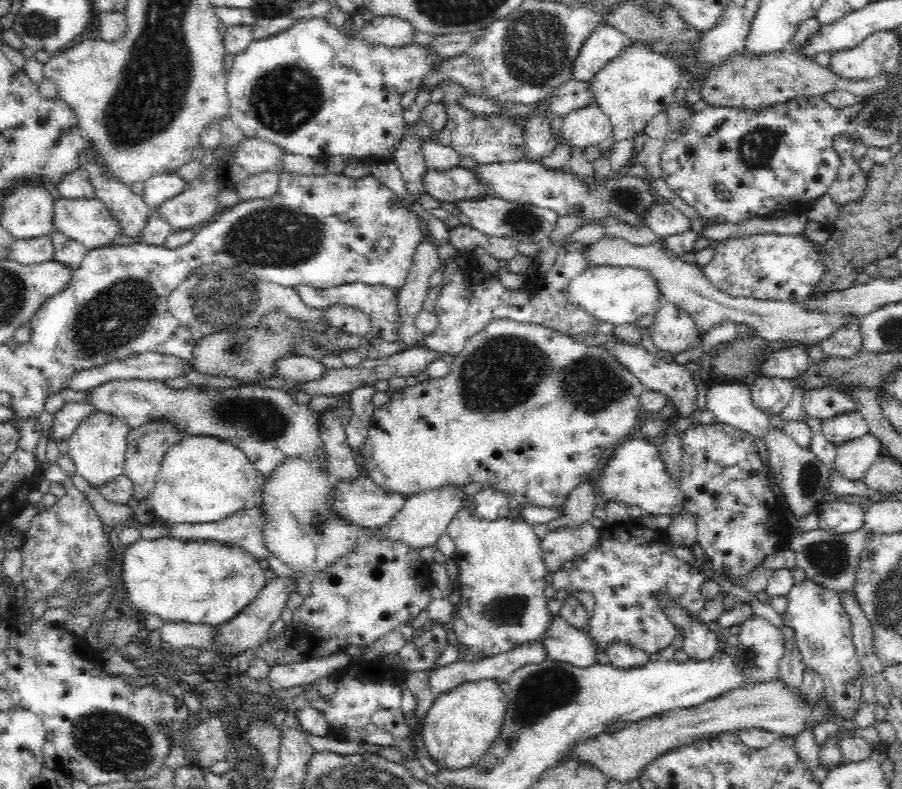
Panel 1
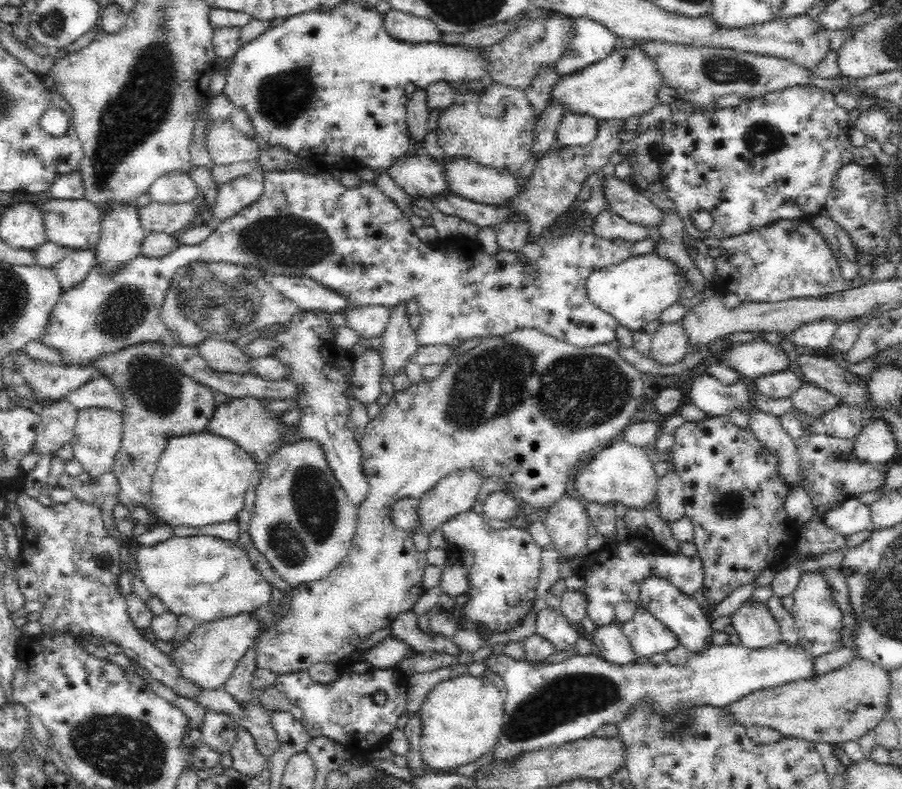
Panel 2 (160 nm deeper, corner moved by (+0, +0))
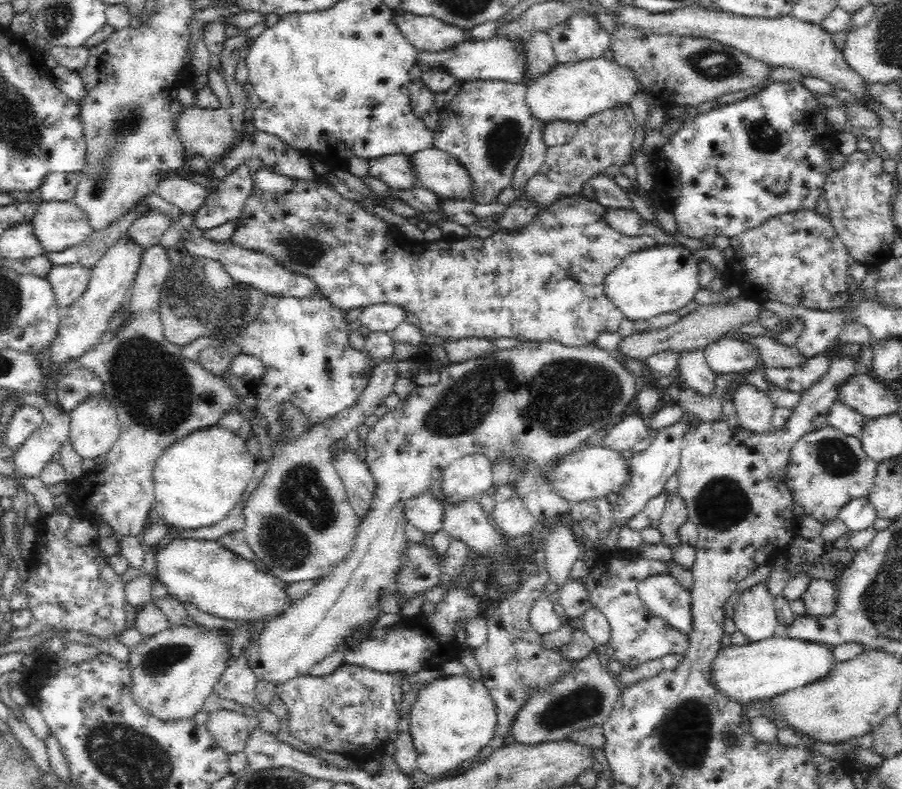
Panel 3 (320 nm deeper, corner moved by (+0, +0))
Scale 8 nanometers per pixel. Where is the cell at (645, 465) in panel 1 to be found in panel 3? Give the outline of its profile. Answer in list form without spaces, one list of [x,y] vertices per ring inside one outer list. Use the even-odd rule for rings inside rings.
[[[587,446],[567,458],[550,474],[548,483],[557,494],[570,504],[584,504],[596,498],[611,498],[620,496],[632,481],[631,462],[624,454],[608,447]]]

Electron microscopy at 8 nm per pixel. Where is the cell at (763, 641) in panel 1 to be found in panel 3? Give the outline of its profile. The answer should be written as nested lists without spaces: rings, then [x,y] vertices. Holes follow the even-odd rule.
[[[760,582],[742,592],[735,605],[733,620],[738,630],[746,637],[748,643],[766,640],[777,634],[779,622],[774,607],[774,598],[768,593],[766,582]]]

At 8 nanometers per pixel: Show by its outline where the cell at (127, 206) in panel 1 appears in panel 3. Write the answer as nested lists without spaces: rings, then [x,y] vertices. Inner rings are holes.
[[[122,233],[107,247],[106,252],[95,262],[91,269],[91,278],[82,296],[61,313],[58,334],[51,343],[52,358],[45,364],[50,373],[57,373],[56,363],[64,359],[80,356],[100,343],[103,332],[110,324],[115,311],[128,297],[141,264],[142,248],[130,235]]]

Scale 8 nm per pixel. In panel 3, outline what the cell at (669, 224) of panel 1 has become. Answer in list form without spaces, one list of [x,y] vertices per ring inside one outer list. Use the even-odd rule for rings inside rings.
[[[605,175],[590,178],[581,193],[586,199],[601,204],[606,209],[633,210],[634,201],[628,196],[628,189],[623,189],[614,179]]]

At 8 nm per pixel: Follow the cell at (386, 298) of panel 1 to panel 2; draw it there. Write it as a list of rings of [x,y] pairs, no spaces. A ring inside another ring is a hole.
[[[263,274],[278,291],[292,299],[302,311],[322,311],[326,313],[342,313],[351,306],[346,293],[332,290],[311,277],[271,276]]]

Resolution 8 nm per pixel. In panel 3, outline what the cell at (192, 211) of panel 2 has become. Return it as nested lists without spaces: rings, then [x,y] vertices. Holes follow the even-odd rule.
[[[149,208],[134,218],[127,233],[141,246],[143,252],[146,247],[158,244],[171,224],[170,216]]]

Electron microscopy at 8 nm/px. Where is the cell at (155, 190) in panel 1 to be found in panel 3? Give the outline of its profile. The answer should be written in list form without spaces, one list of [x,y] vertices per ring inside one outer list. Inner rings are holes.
[[[170,174],[158,181],[155,193],[162,196],[168,204],[180,208],[184,213],[195,213],[208,196],[205,186],[192,181],[182,174]]]

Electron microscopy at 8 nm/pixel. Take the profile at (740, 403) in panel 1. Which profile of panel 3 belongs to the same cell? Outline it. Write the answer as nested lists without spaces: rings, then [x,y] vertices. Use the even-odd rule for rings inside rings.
[[[704,350],[680,353],[676,377],[683,387],[691,388],[698,396],[716,395],[716,375],[708,366]]]

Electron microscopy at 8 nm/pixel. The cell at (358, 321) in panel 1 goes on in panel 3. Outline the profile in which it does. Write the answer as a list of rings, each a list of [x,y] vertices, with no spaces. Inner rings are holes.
[[[391,304],[370,305],[361,309],[358,320],[360,324],[370,332],[389,333],[403,324],[406,310],[401,306]]]

